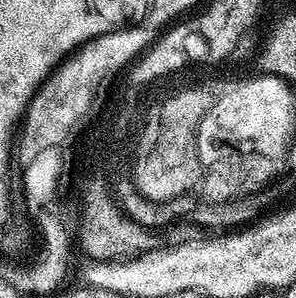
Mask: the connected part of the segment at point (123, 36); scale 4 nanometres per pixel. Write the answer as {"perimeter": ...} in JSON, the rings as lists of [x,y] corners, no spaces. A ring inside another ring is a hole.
{"perimeter":[[[139,21],[107,35],[98,35],[84,43],[79,50],[71,52],[39,86],[31,104],[27,106],[17,135],[18,158],[20,155],[24,164],[31,162],[37,153],[52,148],[53,143],[59,143],[59,139],[67,135],[67,127],[71,127],[71,123],[88,118],[92,114],[91,102],[94,101],[99,86],[110,75],[117,74],[126,63],[126,67],[134,64],[159,34],[158,29],[153,29],[152,32],[151,27],[146,27]]]}

